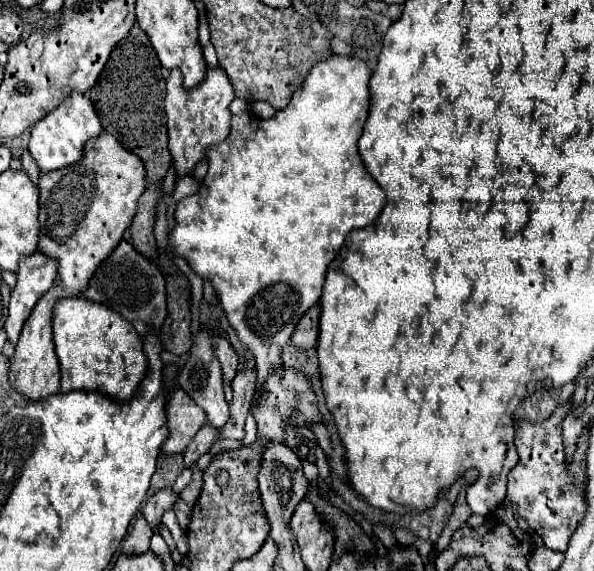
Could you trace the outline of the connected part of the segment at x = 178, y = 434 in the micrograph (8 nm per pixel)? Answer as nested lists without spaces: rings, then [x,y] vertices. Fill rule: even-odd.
[[[183,389],[173,391],[173,395],[167,401],[165,413],[169,437],[161,445],[161,453],[165,455],[183,453],[185,445],[189,445],[197,431],[205,425],[205,413],[193,403],[193,399]]]

